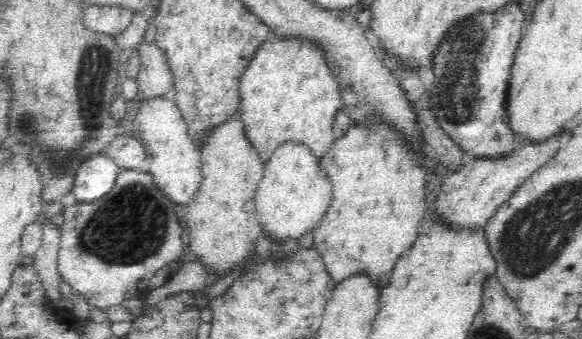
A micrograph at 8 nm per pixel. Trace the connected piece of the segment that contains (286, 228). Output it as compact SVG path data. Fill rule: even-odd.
M288 139L276 145L265 160L264 174L255 192L255 212L264 233L285 241L314 230L332 201L332 184L320 167L321 158L312 154L310 147Z

